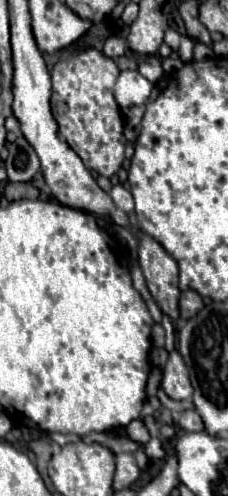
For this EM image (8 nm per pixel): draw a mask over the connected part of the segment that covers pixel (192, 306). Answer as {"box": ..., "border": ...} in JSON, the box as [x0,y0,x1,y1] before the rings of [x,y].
{"box":[180,290,204,320],"border":[[[194,290],[182,292],[182,298],[180,298],[182,320],[188,320],[188,318],[196,316],[202,306],[204,306],[204,302],[202,302],[202,296],[198,296],[198,292],[194,292]]]}

